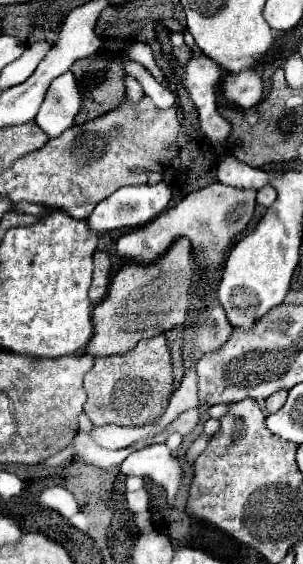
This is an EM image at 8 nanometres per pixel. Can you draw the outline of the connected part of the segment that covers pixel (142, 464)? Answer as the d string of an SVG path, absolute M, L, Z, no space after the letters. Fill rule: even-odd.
M150 445L130 453L122 461L120 471L124 475L150 477L152 481L160 483L170 495L174 495L174 485L180 485L182 479L182 467L176 459L176 453L166 445Z

